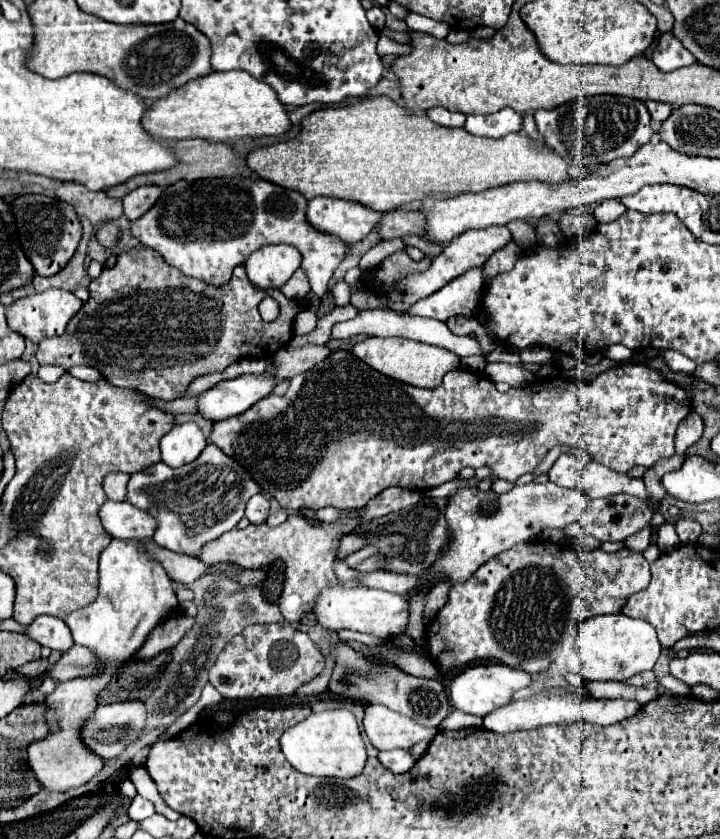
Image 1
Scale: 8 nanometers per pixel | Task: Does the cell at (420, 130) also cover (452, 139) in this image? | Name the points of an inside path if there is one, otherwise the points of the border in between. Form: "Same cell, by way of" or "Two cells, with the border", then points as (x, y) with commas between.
Same cell, by way of (435, 134)

